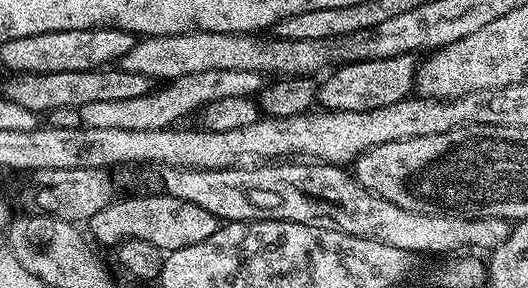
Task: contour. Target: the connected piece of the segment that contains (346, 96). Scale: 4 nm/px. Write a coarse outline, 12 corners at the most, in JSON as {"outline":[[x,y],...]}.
{"outline":[[415,54],[356,59],[325,77],[326,111],[369,111],[413,94]]}

